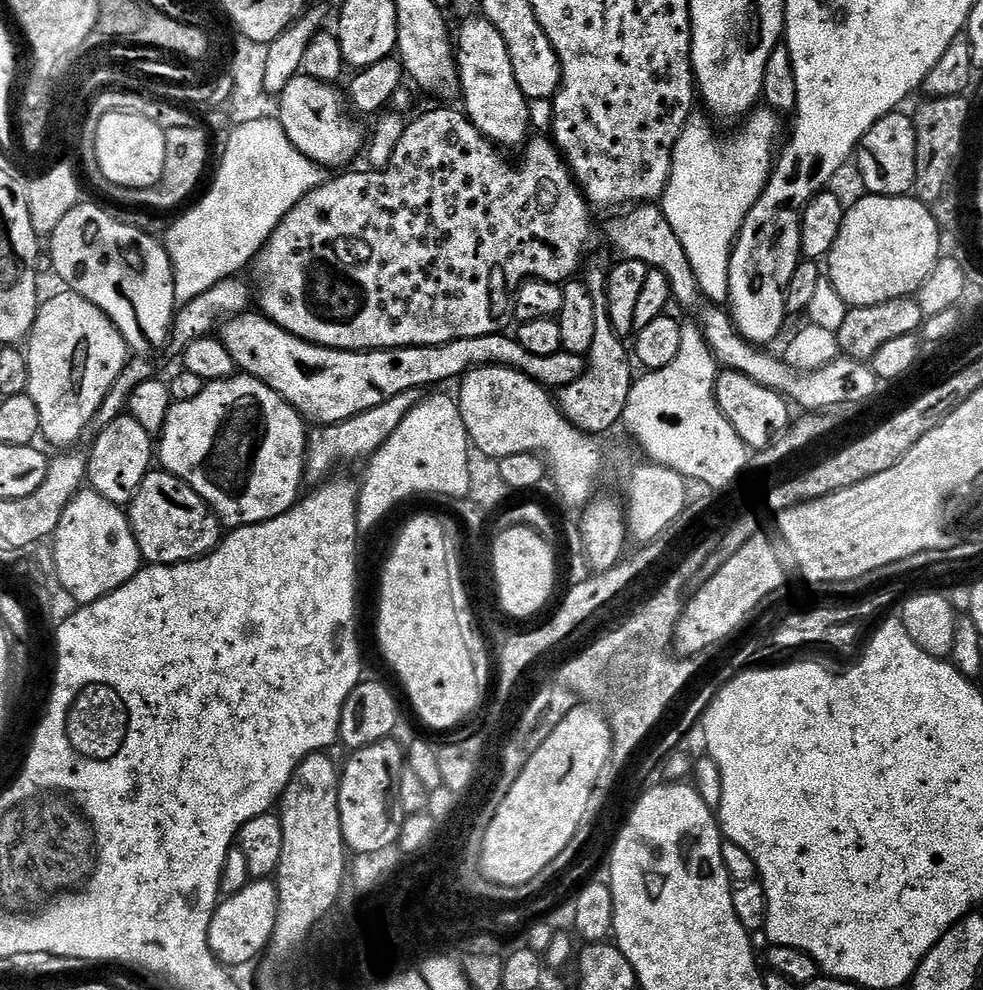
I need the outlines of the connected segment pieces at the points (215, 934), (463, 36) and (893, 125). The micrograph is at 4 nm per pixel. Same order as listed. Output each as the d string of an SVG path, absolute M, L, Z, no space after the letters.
M255 879L236 895L225 897L211 916L207 942L215 958L227 968L242 966L267 949L277 918L277 888L271 879Z
M472 14L465 20L468 21L461 26L460 33L457 31L454 36L463 111L474 127L493 144L504 150L519 149L530 136L529 100L522 94L518 78L514 78L506 38L502 38L502 34L498 34L498 30L483 15Z
M897 110L886 114L874 126L870 126L868 133L860 140L860 146L854 153L854 165L860 171L860 180L867 191L874 196L907 196L913 191L915 182L915 126L913 117L904 110Z

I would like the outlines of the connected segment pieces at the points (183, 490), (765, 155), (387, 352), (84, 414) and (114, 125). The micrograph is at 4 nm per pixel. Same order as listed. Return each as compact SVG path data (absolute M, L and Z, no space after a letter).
M149 470L146 478L142 478L126 511L132 533L138 542L138 550L149 565L181 564L187 560L196 560L199 556L205 556L207 552L213 552L222 539L222 525L216 513L204 503L203 498L189 484L182 482L182 478L163 470Z
M767 106L755 109L739 125L740 133L733 140L723 144L712 133L712 128L699 114L693 115L678 138L676 149L672 155L672 169L668 185L662 197L662 207L666 222L670 222L674 234L678 234L678 242L682 242L682 250L686 250L686 258L690 258L690 270L694 270L694 278L698 278L698 286L705 300L719 304L728 304L730 294L730 258L732 247L740 236L742 226L746 222L746 214L766 190L768 179L772 173L774 153L777 151L776 135L780 132L781 117Z
M247 310L240 315L229 316L223 321L218 338L224 343L226 350L230 350L230 358L234 358L237 369L243 375L258 378L266 386L270 386L270 390L280 395L312 426L337 424L349 420L366 410L374 410L374 406L382 406L390 398L394 398L394 394L406 394L406 390L415 388L432 390L435 389L432 388L435 384L444 384L447 380L459 381L467 372L472 372L481 366L513 368L526 374L531 380L537 380L543 388L549 390L559 390L570 386L570 382L578 382L586 367L585 357L563 350L545 356L530 354L526 346L522 346L515 338L504 332L486 334L482 338L462 338L438 346L380 348L377 352L347 352L337 348L323 348L282 330L282 326L278 326L256 310Z
M60 290L57 296L41 303L36 309L36 321L26 341L26 355L30 366L30 382L27 395L38 408L40 436L56 450L68 450L76 446L92 427L92 419L102 406L103 399L128 364L130 349L114 322L94 302L82 298L76 292Z
M107 112L94 126L96 161L110 182L127 188L149 188L158 183L166 166L166 134L150 118Z

